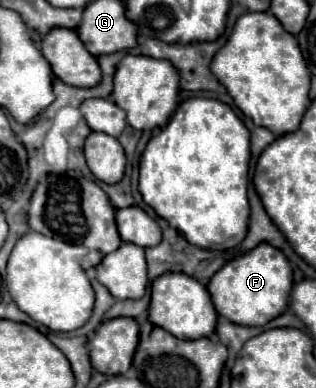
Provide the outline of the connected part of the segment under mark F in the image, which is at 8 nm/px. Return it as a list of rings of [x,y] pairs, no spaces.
[[[261,243],[249,253],[223,265],[213,275],[207,289],[211,293],[211,299],[219,315],[227,317],[237,325],[261,327],[271,319],[279,317],[287,309],[291,285],[293,285],[293,273],[283,251],[279,251],[277,247],[271,247],[269,243]]]

